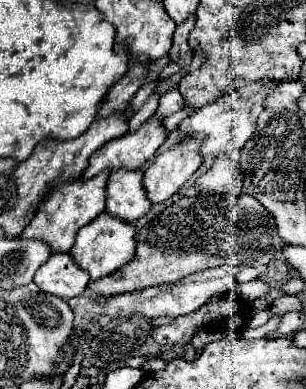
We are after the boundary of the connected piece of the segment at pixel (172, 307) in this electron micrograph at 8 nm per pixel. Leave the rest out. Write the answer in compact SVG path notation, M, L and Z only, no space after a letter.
M222 265L222 267L214 267L214 269L204 269L200 273L192 273L188 277L184 277L184 281L176 281L176 283L168 283L168 285L156 285L156 287L146 287L140 295L114 295L108 299L108 305L104 309L106 315L124 315L130 317L130 313L140 313L144 317L156 319L156 317L180 317L180 315L188 315L196 309L200 309L212 295L218 293L226 293L236 289L236 275L238 275L240 267L236 265Z

